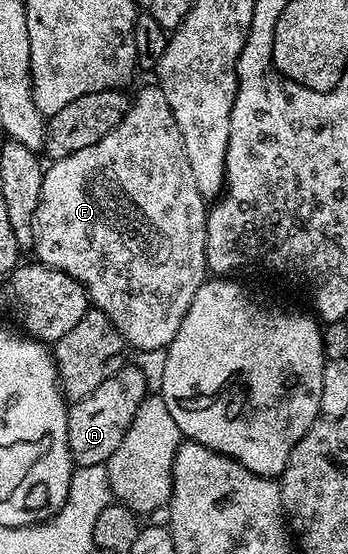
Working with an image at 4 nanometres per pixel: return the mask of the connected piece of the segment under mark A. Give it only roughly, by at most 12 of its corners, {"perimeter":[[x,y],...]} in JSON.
{"perimeter":[[126,363],[68,411],[77,466],[103,465],[149,396]]}

